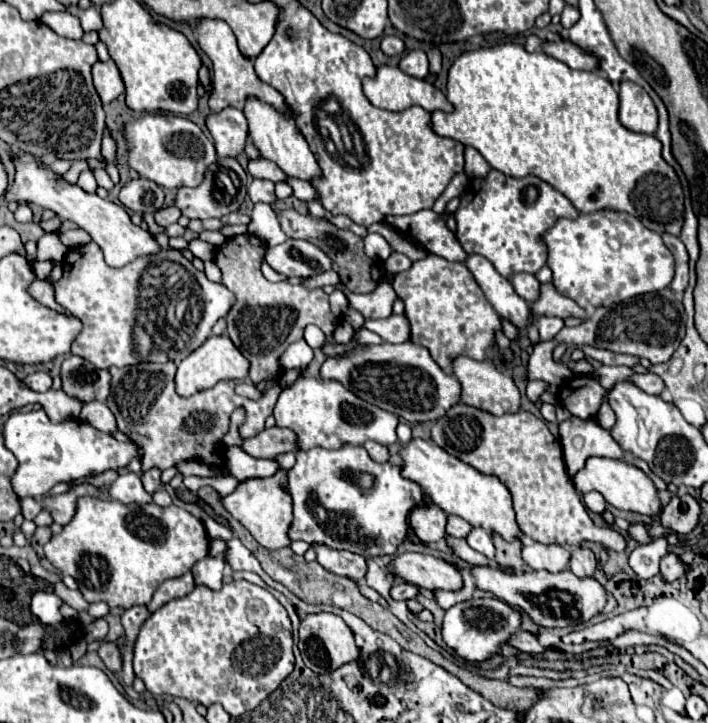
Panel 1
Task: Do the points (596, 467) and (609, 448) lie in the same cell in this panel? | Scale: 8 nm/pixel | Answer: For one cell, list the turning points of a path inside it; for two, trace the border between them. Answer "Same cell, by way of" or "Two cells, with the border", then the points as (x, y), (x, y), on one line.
Two cells, with the border (570, 475), (582, 470), (590, 457), (624, 460), (627, 464), (640, 468), (649, 476), (653, 484), (658, 488), (658, 491)

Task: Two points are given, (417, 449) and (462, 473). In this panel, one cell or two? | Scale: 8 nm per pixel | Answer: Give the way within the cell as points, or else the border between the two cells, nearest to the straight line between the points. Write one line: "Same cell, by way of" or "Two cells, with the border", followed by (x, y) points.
Same cell, by way of (424, 461)

